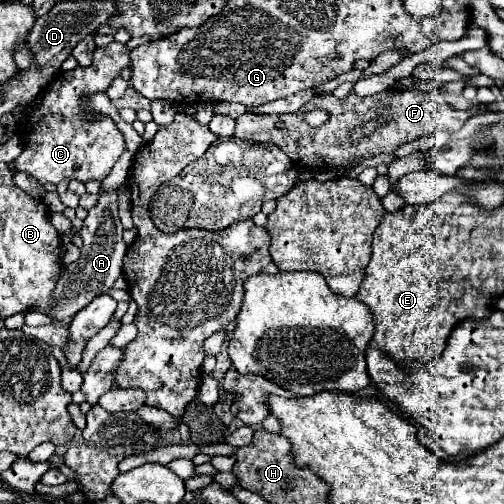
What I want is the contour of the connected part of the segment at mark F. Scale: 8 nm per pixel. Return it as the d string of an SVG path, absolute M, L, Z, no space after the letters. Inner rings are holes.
M386 89L374 97L358 97L356 93L348 95L346 99L338 99L334 95L314 95L304 107L300 107L294 113L288 113L284 119L284 127L276 129L278 116L276 115L242 115L236 119L236 137L252 141L252 143L262 143L262 141L272 141L276 143L284 153L292 157L296 167L308 167L314 171L324 171L334 165L350 165L352 161L368 159L380 153L394 153L400 145L426 137L438 129L442 131L458 131L466 119L466 111L456 111L450 107L440 93L426 93L418 89ZM310 109L328 109L330 119L322 127L310 127L304 121L306 111ZM372 119L386 119L386 125L376 127L374 133L356 139L356 143L350 139L352 131L360 127L366 121Z

